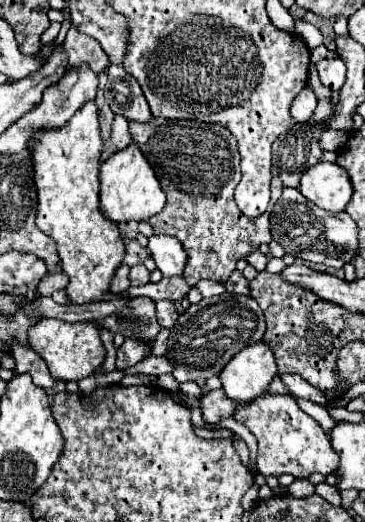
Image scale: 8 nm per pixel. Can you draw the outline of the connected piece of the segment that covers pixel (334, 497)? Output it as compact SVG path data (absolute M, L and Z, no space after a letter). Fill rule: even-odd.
M322 481L322 483L318 483L318 485L316 485L316 493L318 493L320 497L324 497L328 503L332 503L334 506L342 505L340 493L338 493L332 485L328 485L326 481Z

